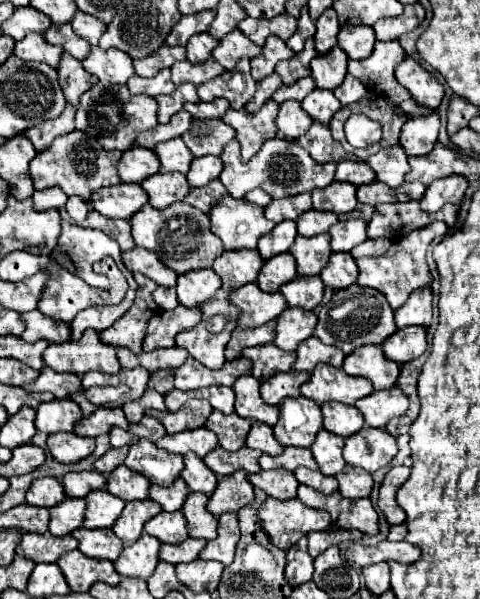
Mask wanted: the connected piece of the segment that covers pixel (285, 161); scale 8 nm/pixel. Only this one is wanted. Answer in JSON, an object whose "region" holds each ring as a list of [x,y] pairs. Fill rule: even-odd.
{"region":[[[288,138],[266,140],[262,150],[248,162],[242,162],[240,146],[236,140],[232,140],[224,148],[220,158],[224,162],[224,172],[220,174],[220,180],[232,198],[242,198],[248,190],[254,190],[254,188],[262,188],[266,194],[270,194],[270,198],[296,196],[302,192],[312,192],[314,188],[328,186],[334,180],[334,172],[336,172],[336,164],[314,162],[302,146],[298,146],[294,140],[288,140]]]}

